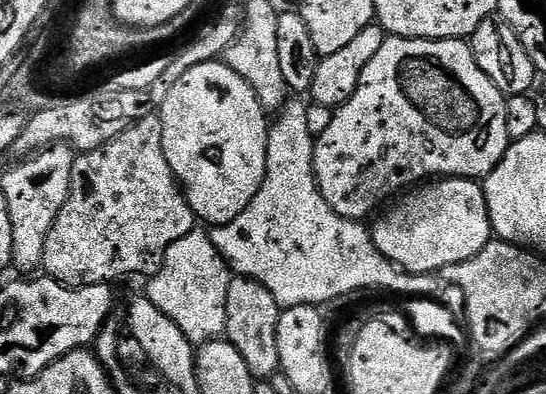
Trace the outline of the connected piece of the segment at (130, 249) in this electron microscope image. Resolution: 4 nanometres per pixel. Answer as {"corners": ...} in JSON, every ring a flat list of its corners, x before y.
{"corners":[[155,114,144,118,140,122,136,122,128,130,124,130,124,134,112,138,104,146,100,146,91,152,83,152,75,155,74,165,72,166,70,193,64,202,64,210,60,210,60,214,56,218,52,230,46,236,41,271,49,279,57,280,58,283,64,284,68,288,83,288,84,286,92,286,93,284,110,284,111,282,115,282,114,280,120,279,121,276,143,276,143,278,149,278,155,276,162,269,162,263,168,254,168,246,172,246,172,242,180,242,180,238,184,238,184,234,195,231,195,228,195,214,190,209,189,202,186,201,186,195,183,194,178,179,174,177,172,166,168,166,168,158,164,158,162,117]]}

